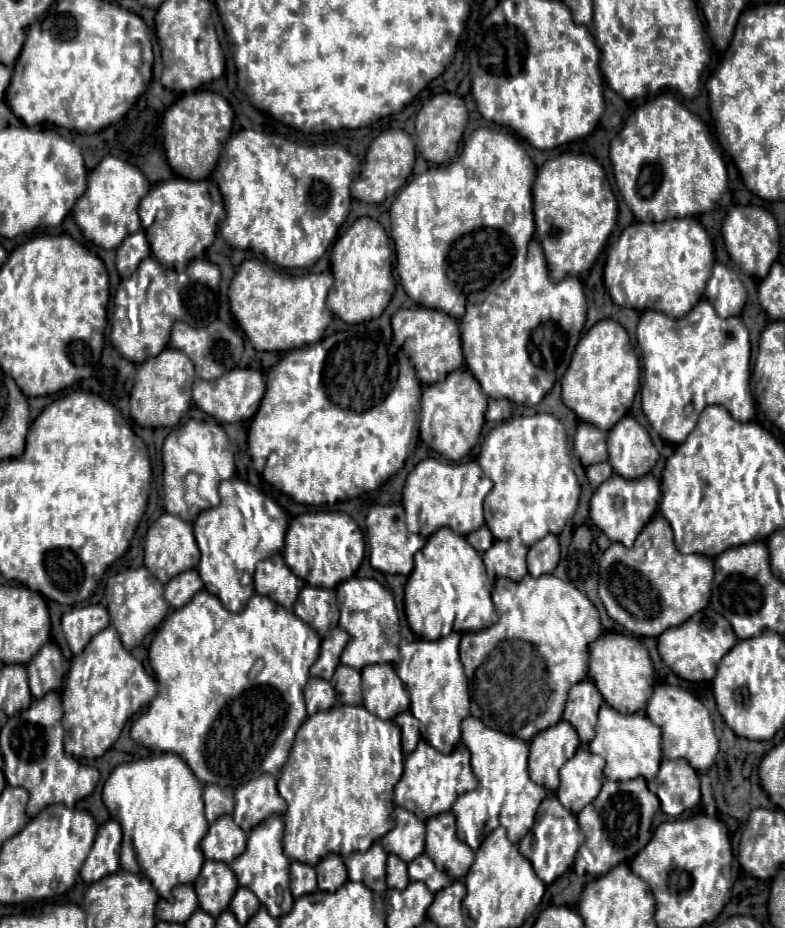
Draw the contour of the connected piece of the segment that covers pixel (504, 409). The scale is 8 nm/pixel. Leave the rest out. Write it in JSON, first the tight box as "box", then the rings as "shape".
{"box":[485,399,511,421],"shape":[[[489,399],[489,409],[485,413],[487,421],[505,421],[511,415],[511,403],[507,399]]]}

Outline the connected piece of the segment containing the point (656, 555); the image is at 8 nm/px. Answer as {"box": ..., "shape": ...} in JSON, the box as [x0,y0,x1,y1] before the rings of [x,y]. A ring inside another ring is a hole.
{"box":[599,513,713,637],"shape":[[[659,513],[646,524],[631,549],[623,547],[621,543],[613,543],[603,553],[599,563],[599,599],[603,601],[609,617],[637,637],[659,637],[665,629],[679,627],[691,615],[707,607],[711,595],[711,583],[713,583],[713,561],[705,555],[679,553],[673,543],[671,525]]]}

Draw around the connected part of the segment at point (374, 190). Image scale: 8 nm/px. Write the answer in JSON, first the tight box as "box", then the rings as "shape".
{"box":[351,129,415,203],"shape":[[[387,129],[375,137],[365,155],[365,165],[355,183],[351,185],[351,195],[365,203],[381,203],[389,195],[395,195],[409,179],[415,163],[415,143],[411,135],[403,129]]]}

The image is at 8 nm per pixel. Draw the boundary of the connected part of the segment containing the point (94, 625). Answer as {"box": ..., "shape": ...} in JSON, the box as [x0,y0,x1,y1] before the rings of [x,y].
{"box":[61,605,109,655],"shape":[[[87,605],[74,608],[61,617],[61,629],[69,643],[69,649],[77,655],[83,647],[109,625],[109,613],[103,605]]]}

